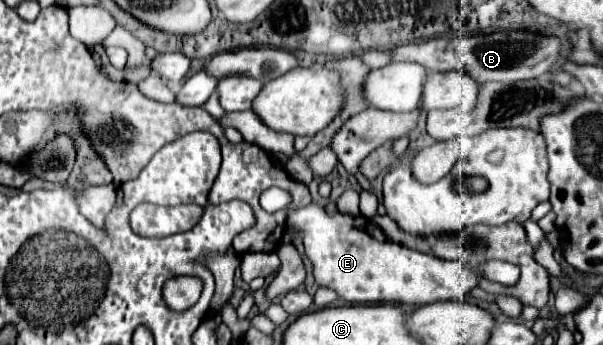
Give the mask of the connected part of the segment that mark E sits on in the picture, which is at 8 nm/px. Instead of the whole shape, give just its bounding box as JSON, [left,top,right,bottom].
[287,203,519,307]

